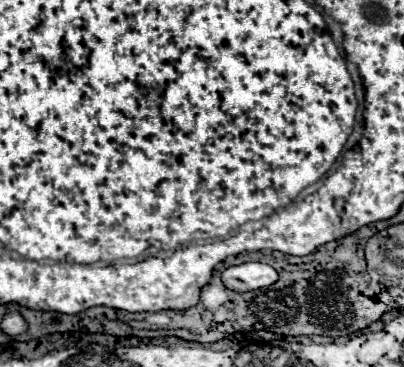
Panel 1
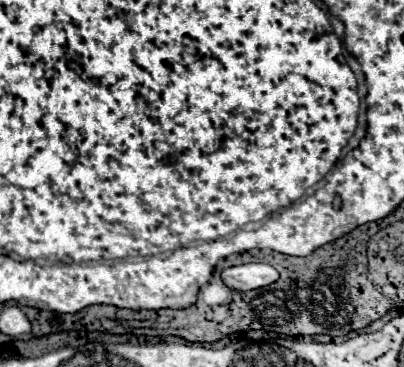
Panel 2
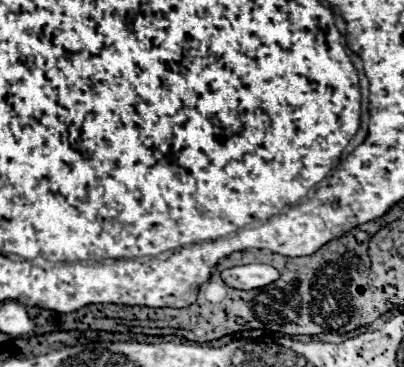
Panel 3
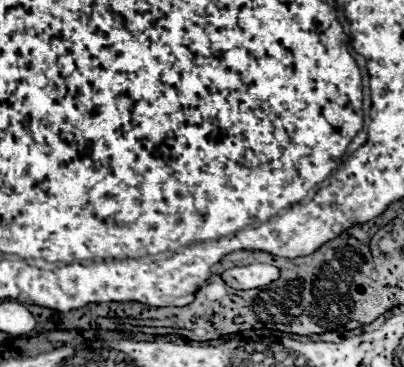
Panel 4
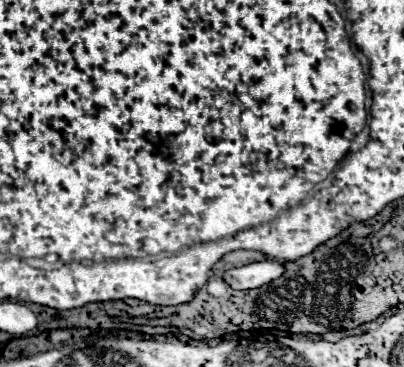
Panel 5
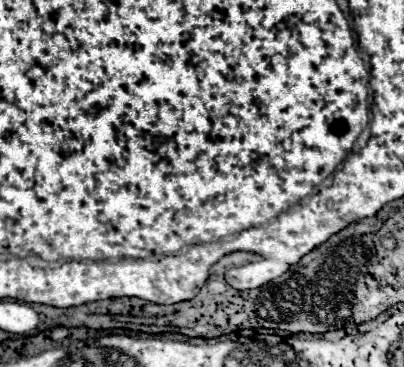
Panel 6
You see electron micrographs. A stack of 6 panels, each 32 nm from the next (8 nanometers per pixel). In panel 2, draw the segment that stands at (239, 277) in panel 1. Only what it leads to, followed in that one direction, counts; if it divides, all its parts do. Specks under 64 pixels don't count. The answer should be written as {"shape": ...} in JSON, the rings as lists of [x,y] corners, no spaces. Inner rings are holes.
{"shape":[[[242,264],[222,272],[222,282],[232,290],[254,290],[268,286],[279,279],[279,273],[270,264]]]}

